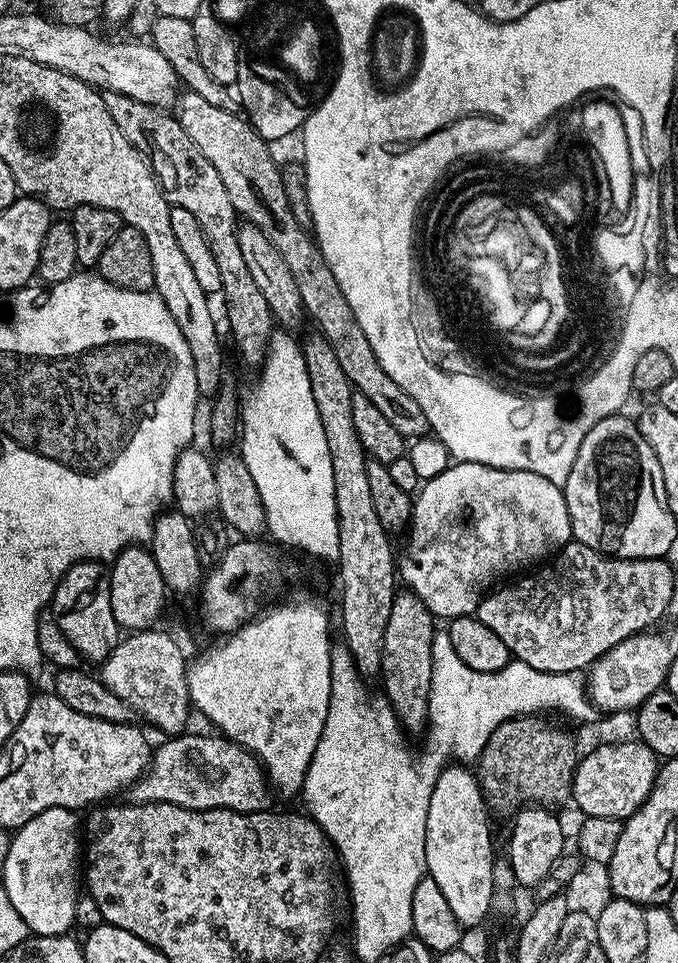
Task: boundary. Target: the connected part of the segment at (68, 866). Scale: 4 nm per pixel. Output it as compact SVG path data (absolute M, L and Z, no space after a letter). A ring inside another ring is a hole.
M71 808L42 810L42 814L34 814L21 828L15 829L8 841L2 891L10 898L14 910L18 910L18 918L26 922L29 933L37 936L63 936L71 933L75 925L76 867L82 864L82 820L76 816L79 815Z

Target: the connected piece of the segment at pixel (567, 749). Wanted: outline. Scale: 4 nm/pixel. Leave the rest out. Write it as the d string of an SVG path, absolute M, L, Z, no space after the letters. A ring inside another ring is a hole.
M539 715L515 716L512 720L502 722L486 742L478 761L478 779L480 790L484 794L484 803L493 813L511 817L525 806L559 809L559 804L568 804L572 799L572 783L576 773L576 740L564 728L551 724L548 718Z

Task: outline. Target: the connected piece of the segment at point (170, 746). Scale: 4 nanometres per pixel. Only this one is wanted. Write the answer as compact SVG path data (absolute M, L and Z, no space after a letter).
M177 734L165 739L161 748L157 747L152 753L152 762L139 778L130 785L131 803L153 804L166 802L174 806L182 806L190 810L214 810L225 808L235 812L262 812L269 807L268 790L270 791L269 777L266 775L260 760L252 752L234 743L228 737L219 734L212 736L188 736Z

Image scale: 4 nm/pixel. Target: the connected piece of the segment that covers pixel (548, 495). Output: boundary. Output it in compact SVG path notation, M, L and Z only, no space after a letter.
M452 462L417 491L407 536L407 560L397 561L399 579L426 605L433 617L440 619L441 616L441 621L447 622L459 616L473 615L489 589L497 583L495 580L511 568L524 568L535 560L543 561L559 552L572 540L572 527L564 489L550 482L550 478L530 470L506 470L478 462Z

